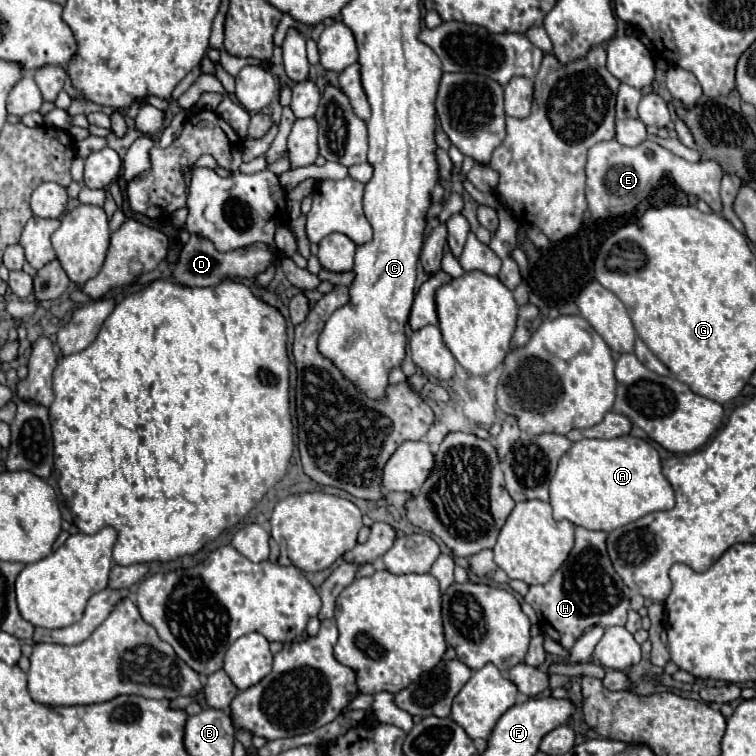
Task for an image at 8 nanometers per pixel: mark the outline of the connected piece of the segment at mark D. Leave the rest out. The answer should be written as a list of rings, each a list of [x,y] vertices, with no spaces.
[[[192,235],[180,253],[180,259],[178,259],[176,271],[174,271],[174,279],[176,279],[176,283],[184,283],[188,287],[208,287],[208,285],[220,283],[224,277],[254,277],[254,275],[266,271],[270,265],[274,265],[280,259],[282,259],[282,251],[272,251],[266,243],[252,243],[250,247],[222,253],[214,247],[214,243],[210,239]]]

